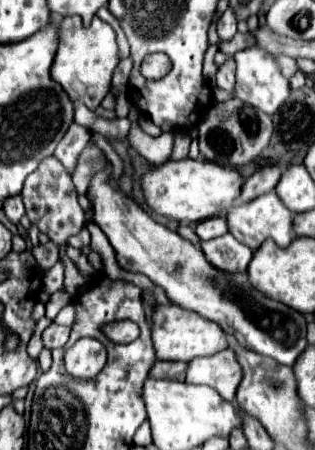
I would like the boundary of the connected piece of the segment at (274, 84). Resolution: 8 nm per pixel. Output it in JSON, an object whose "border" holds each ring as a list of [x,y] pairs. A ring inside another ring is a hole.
{"border":[[[251,47],[245,51],[235,53],[235,63],[237,63],[237,85],[235,85],[235,95],[237,99],[265,111],[267,115],[273,115],[289,97],[289,81],[281,75],[275,59],[271,53],[263,53],[259,47]]]}

